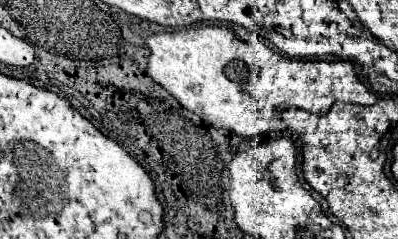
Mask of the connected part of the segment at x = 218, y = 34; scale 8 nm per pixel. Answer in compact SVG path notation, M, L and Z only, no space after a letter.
M195 26L153 34L145 42L151 50L147 76L203 122L247 138L280 131L283 123L289 130L287 122L281 120L287 108L321 116L329 112L335 102L377 102L375 92L367 90L355 76L351 62L289 58L267 46L257 32L251 34L250 44L239 40L233 30L225 26Z

